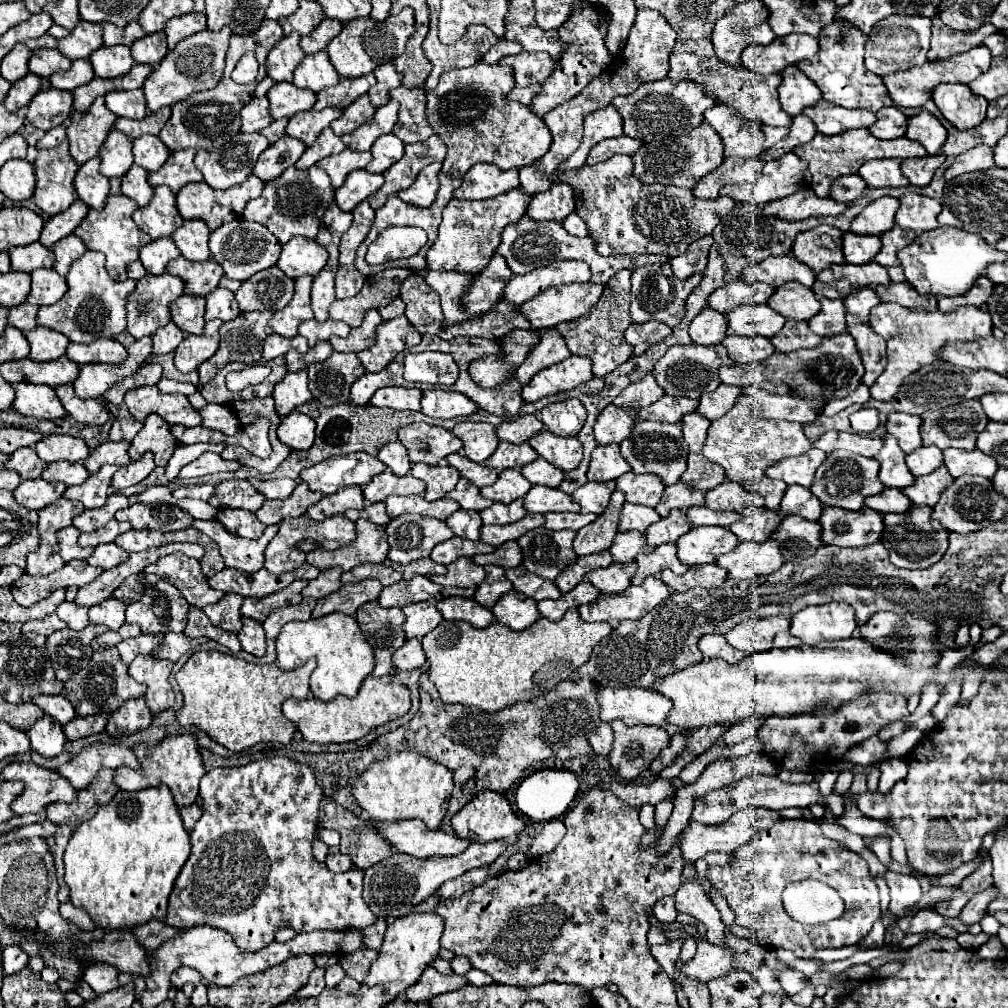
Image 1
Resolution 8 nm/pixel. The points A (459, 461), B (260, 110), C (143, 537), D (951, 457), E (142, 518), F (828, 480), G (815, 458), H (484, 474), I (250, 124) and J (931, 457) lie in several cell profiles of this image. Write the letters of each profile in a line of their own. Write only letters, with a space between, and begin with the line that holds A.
A H
B I
C
D
E
F
G
J

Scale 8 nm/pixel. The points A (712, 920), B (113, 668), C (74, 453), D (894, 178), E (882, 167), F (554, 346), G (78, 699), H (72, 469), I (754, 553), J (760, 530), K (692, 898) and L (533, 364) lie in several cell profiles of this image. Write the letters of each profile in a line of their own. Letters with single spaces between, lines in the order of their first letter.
A K
B G
C
D E
F L
H
I
J

